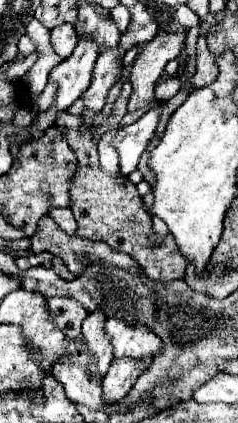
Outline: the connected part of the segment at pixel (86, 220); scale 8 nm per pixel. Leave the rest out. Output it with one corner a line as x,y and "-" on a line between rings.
65,130
65,138
71,146
71,150
77,154
79,168
75,172
75,178
71,182
71,200
73,200
73,214
79,224
77,236
87,238
91,242
107,242
111,248
125,252
137,260
137,264
145,270
145,274
153,280
171,282
171,280
183,280
185,278
185,266
187,260
177,250
177,244
171,234
167,234
159,248
155,248
151,234
153,234
153,222
151,216
145,212
141,196
137,194
137,188
133,182
129,182
125,176
107,176
101,172
99,156
93,146
93,130
79,132
79,130

